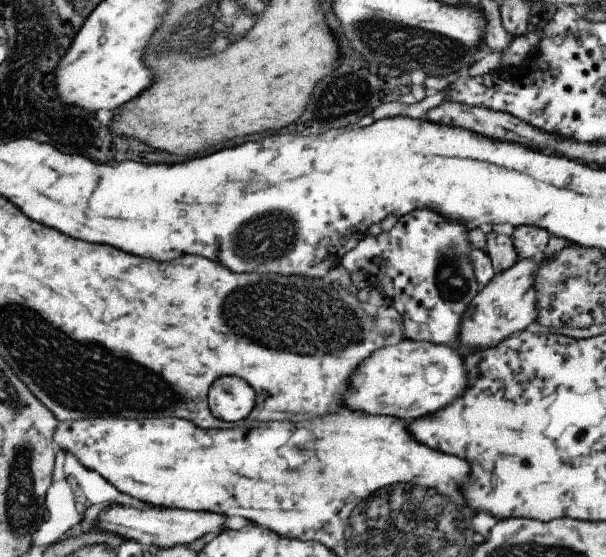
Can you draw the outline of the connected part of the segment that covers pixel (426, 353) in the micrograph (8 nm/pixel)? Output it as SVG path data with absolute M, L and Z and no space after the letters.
M403 338L400 343L385 345L385 347L377 349L371 357L367 357L355 369L355 373L349 379L349 389L343 397L343 401L345 401L345 407L353 409L353 411L361 409L363 413L371 413L371 415L417 419L417 417L443 410L443 407L447 407L457 397L461 397L467 387L469 387L468 369L464 356L459 355L456 348Z

